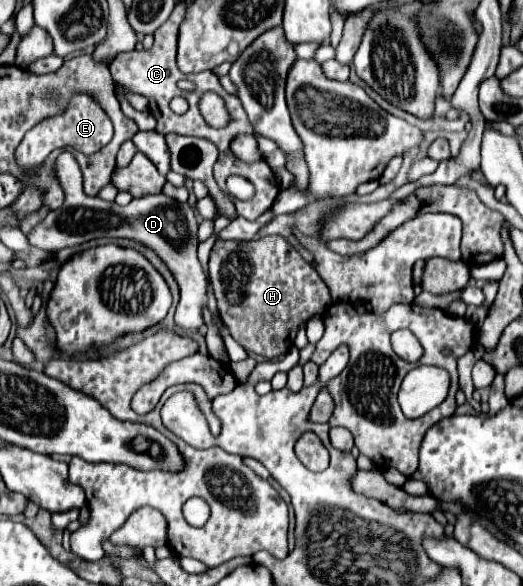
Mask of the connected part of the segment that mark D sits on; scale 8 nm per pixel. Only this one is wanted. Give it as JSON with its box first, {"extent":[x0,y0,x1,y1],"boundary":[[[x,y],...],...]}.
{"extent":[27,152,207,330],"boundary":[[[63,152],[57,158],[57,178],[65,190],[65,204],[47,214],[47,218],[35,226],[35,230],[27,236],[35,248],[57,252],[67,246],[77,246],[95,238],[127,238],[135,240],[147,248],[151,248],[171,270],[175,276],[181,300],[175,312],[175,324],[179,328],[199,330],[203,326],[203,310],[207,308],[207,276],[197,256],[197,218],[195,208],[189,202],[177,202],[169,196],[155,194],[133,198],[127,206],[119,206],[115,202],[107,202],[101,198],[85,196],[81,190],[81,170],[71,152]]]}

